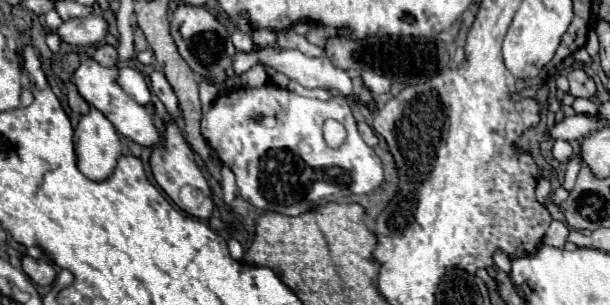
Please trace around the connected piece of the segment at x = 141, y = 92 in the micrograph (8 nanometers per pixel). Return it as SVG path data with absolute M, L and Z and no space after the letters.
M120 68L120 76L118 76L118 84L122 86L122 90L134 98L138 104L146 106L150 102L150 88L146 78L136 70L136 68Z

